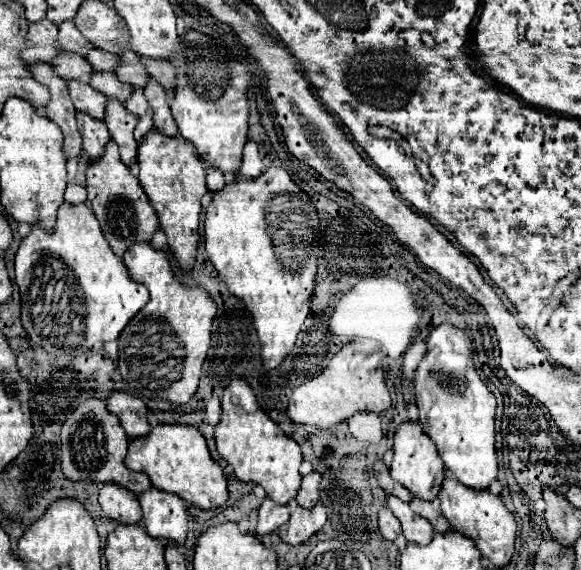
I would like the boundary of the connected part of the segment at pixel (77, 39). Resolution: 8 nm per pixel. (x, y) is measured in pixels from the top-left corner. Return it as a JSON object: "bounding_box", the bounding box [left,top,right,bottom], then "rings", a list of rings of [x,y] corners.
{"bounding_box":[57,21,93,57],"rings":[[[65,21],[59,25],[59,37],[57,37],[59,49],[61,51],[69,51],[69,53],[77,53],[81,57],[87,57],[87,49],[91,49],[93,45],[89,45],[89,41],[79,33],[79,29],[75,27],[73,21]]]}

